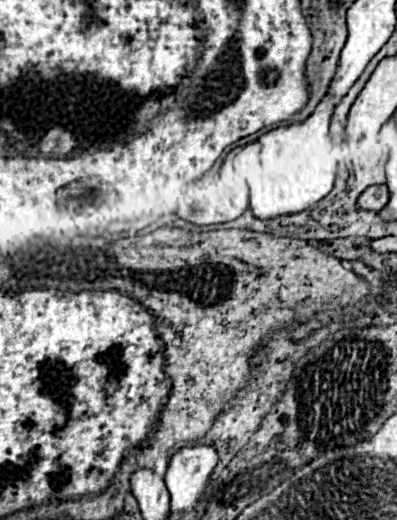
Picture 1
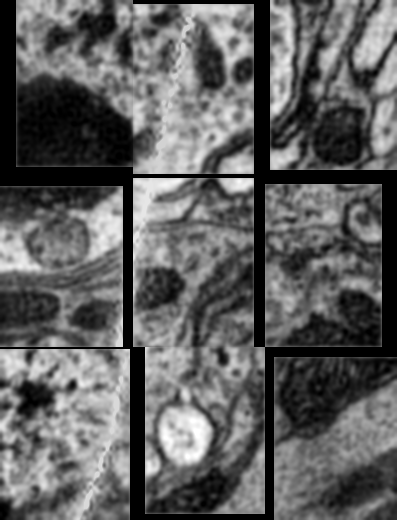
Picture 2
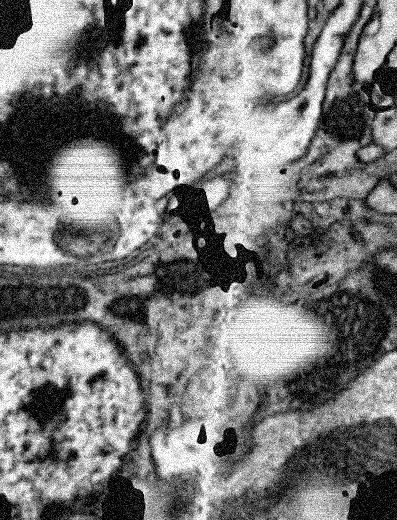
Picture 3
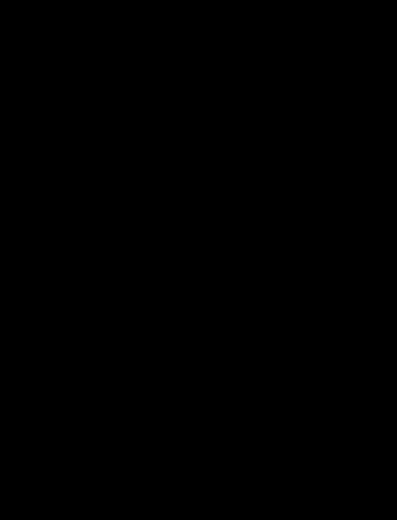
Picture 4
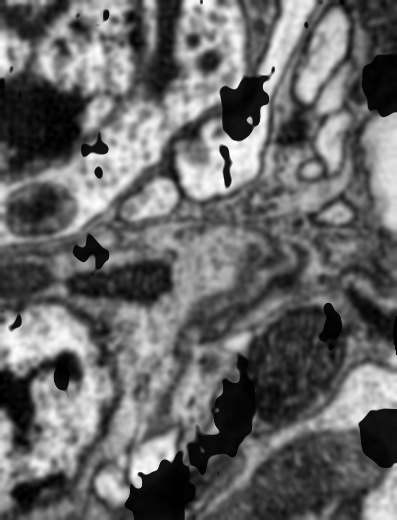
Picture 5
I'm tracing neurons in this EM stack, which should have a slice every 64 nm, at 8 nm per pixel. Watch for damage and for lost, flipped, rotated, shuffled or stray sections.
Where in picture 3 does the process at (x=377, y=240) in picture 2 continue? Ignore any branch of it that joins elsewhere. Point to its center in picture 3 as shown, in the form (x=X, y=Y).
(x=387, y=200)

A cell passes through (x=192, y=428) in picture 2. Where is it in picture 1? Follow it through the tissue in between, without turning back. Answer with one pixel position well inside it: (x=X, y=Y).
(x=188, y=472)

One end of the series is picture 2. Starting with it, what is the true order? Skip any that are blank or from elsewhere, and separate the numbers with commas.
2, 3, 5, 1

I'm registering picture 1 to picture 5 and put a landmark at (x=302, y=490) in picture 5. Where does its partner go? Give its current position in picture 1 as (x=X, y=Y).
(x=336, y=508)

